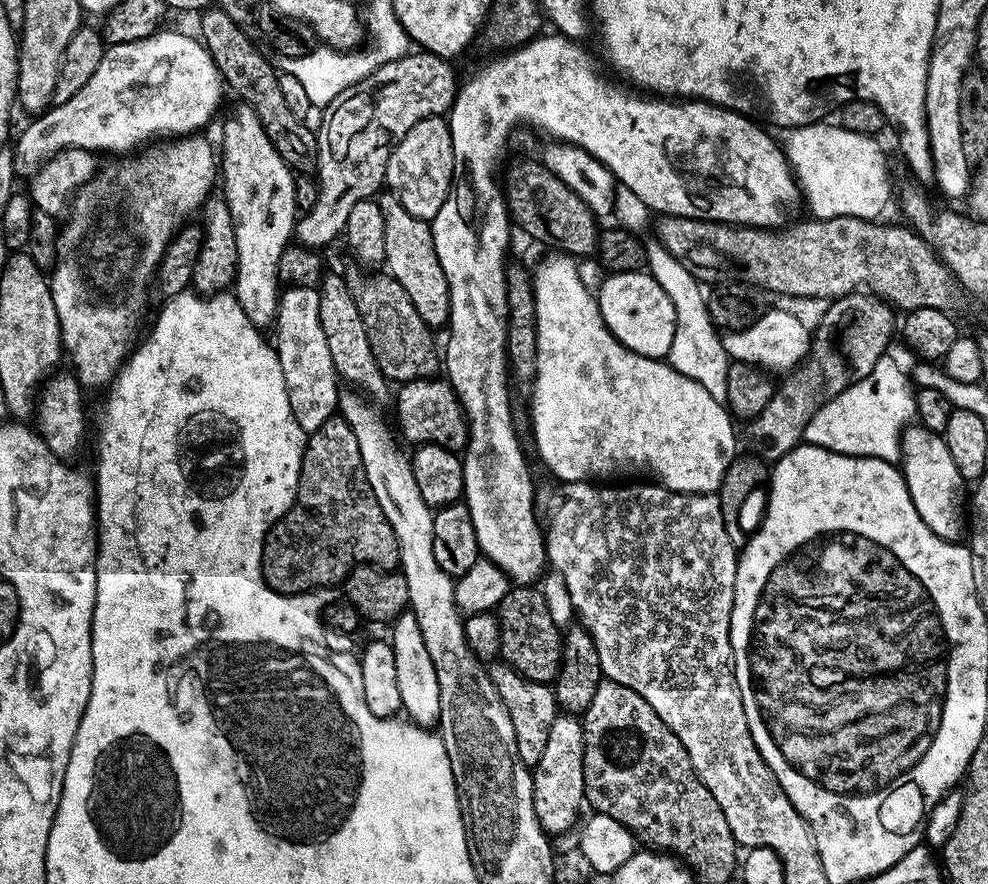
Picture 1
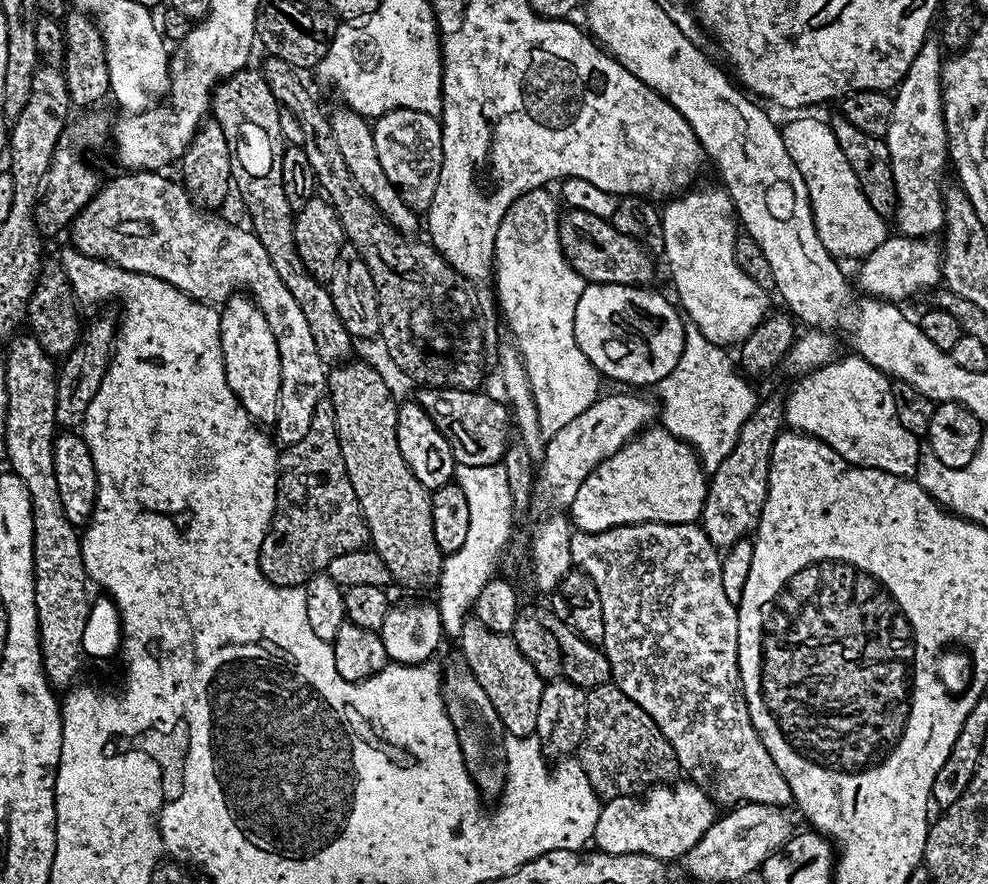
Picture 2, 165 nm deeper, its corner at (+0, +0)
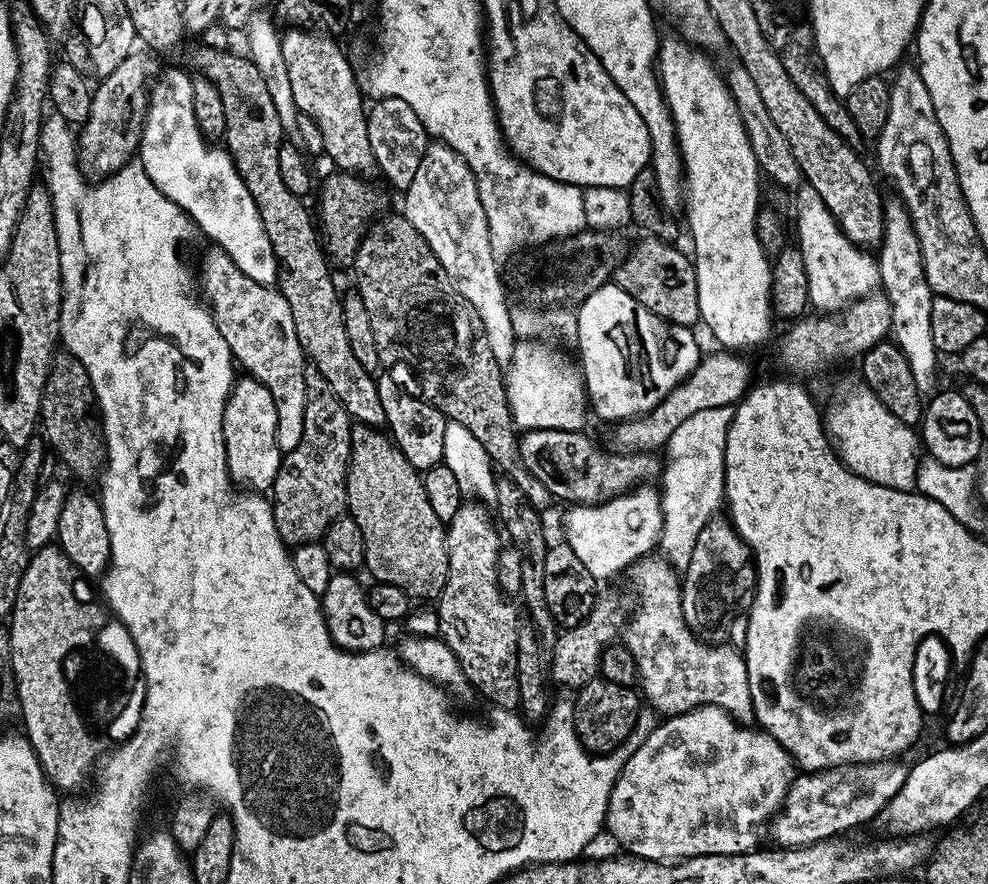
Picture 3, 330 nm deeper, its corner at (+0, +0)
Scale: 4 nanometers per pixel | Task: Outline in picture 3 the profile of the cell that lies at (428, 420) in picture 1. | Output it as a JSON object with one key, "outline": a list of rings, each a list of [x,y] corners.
{"outline":[[[534,428],[525,431],[523,435],[519,437],[520,443],[520,456],[522,458],[522,462],[525,464],[526,470],[529,471],[530,474],[534,476],[534,478],[538,478],[539,482],[542,482],[546,489],[549,490],[550,494],[557,501],[560,500],[569,500],[567,503],[572,506],[579,506],[582,504],[604,504],[608,500],[613,500],[616,496],[623,496],[625,492],[631,492],[633,488],[638,488],[644,485],[647,485],[649,482],[652,482],[652,479],[659,477],[662,472],[662,464],[661,461],[656,461],[657,458],[653,453],[650,452],[633,452],[631,454],[626,452],[617,452],[615,450],[609,450],[607,447],[600,448],[600,444],[596,440],[591,440],[590,437],[587,436],[587,431],[581,430],[579,432],[567,432],[566,430],[550,430],[549,428]]]}

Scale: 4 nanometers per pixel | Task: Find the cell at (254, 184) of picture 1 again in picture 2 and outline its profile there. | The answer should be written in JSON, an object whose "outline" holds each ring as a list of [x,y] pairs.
{"outline":[[[247,294],[231,296],[219,313],[220,345],[228,385],[253,421],[268,424],[264,426],[275,425],[276,410],[280,406],[280,359],[274,330],[270,330],[266,314]]]}

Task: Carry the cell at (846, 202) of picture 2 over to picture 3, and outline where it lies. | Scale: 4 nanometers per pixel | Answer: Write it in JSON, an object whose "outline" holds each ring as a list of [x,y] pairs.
{"outline":[[[804,182],[796,194],[796,236],[800,239],[798,247],[806,262],[806,278],[810,282],[809,305],[820,314],[839,313],[881,287],[877,257],[846,238],[830,210],[826,210],[826,202],[822,202],[818,190]]]}

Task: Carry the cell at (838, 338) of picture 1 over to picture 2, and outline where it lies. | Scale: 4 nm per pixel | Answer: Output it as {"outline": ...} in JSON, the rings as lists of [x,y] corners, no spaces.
{"outline":[[[761,399],[750,418],[746,418],[738,434],[738,442],[734,442],[734,450],[730,450],[730,454],[726,454],[726,458],[722,458],[722,462],[711,473],[699,523],[717,549],[727,550],[732,544],[755,533],[768,493],[774,442],[785,424],[783,403],[779,399]]]}

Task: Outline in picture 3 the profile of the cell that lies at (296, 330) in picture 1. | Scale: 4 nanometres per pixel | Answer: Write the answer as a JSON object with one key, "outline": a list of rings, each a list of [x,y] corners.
{"outline":[[[209,247],[209,252],[200,260],[198,268],[198,288],[203,299],[210,305],[214,322],[218,326],[218,334],[226,338],[226,346],[230,346],[232,359],[237,365],[244,367],[247,375],[254,377],[274,398],[274,410],[278,410],[278,430],[276,431],[276,445],[281,453],[294,450],[298,442],[302,442],[302,426],[306,418],[306,378],[304,369],[306,357],[302,346],[298,342],[298,330],[294,330],[294,314],[290,314],[290,302],[275,287],[254,282],[254,278],[246,278],[238,266],[220,248]]]}

